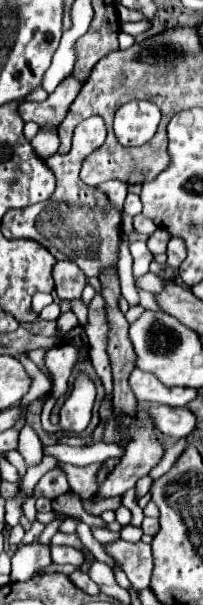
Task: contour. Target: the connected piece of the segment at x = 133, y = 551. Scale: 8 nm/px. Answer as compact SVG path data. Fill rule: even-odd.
M123 539L115 541L113 545L105 545L105 551L115 557L115 561L125 569L127 579L135 589L147 589L151 571L153 571L153 555L151 555L151 545L137 541L137 543L127 543Z

